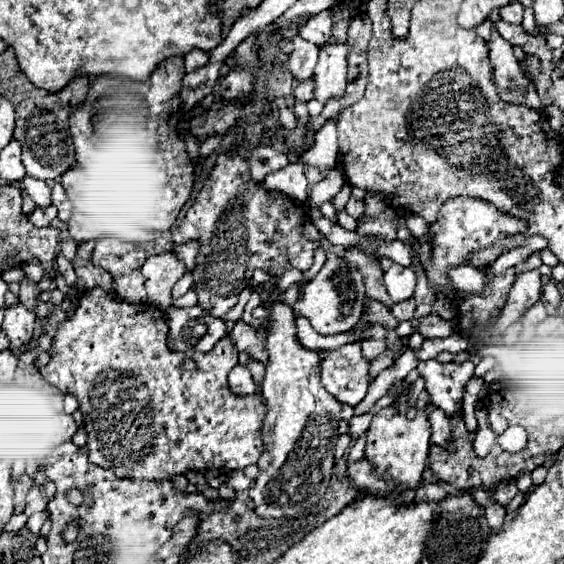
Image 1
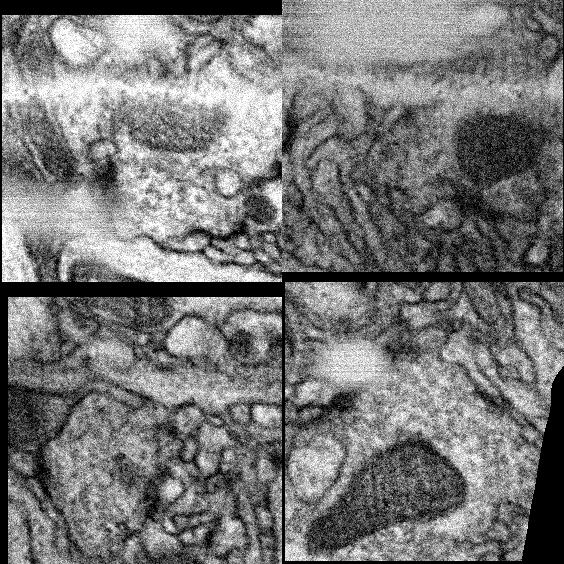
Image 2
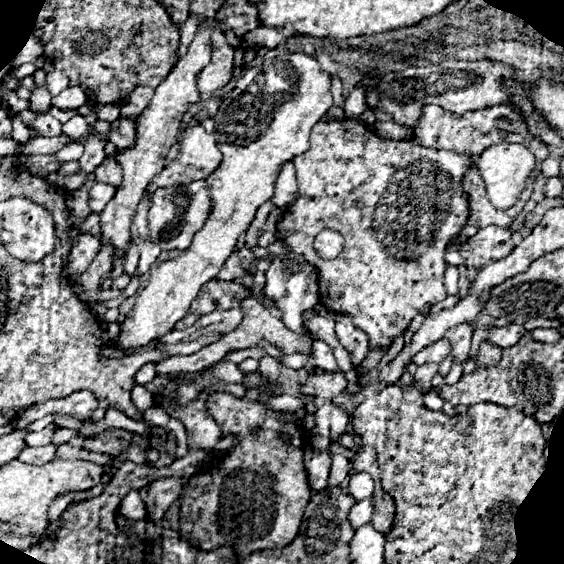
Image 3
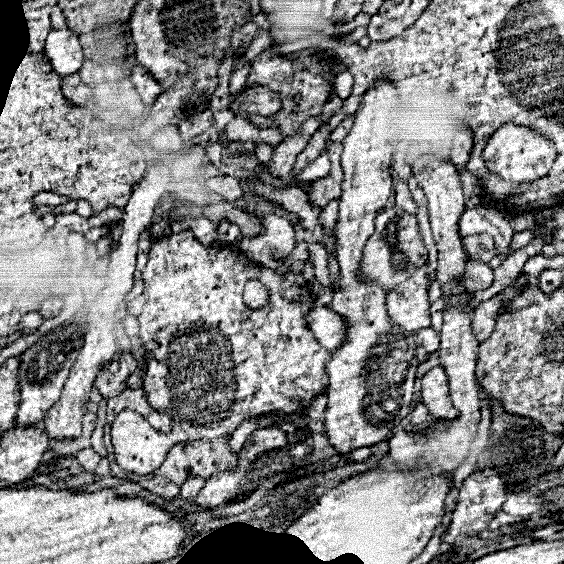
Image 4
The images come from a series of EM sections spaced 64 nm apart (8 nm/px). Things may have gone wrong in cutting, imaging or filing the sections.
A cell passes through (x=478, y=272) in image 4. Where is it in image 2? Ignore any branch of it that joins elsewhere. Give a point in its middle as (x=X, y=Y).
(x=186, y=420)

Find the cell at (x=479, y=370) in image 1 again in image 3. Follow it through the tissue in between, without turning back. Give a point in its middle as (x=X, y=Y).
(x=56, y=80)

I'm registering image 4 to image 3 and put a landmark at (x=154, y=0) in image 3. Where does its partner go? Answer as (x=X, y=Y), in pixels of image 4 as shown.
(x=529, y=415)

